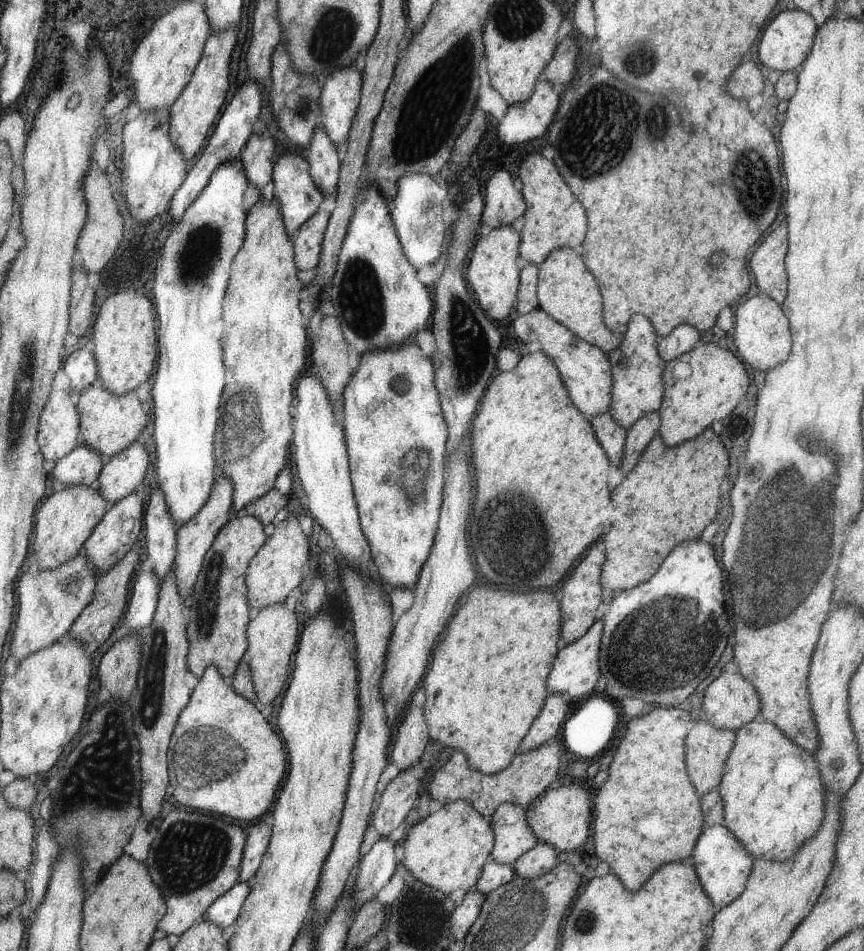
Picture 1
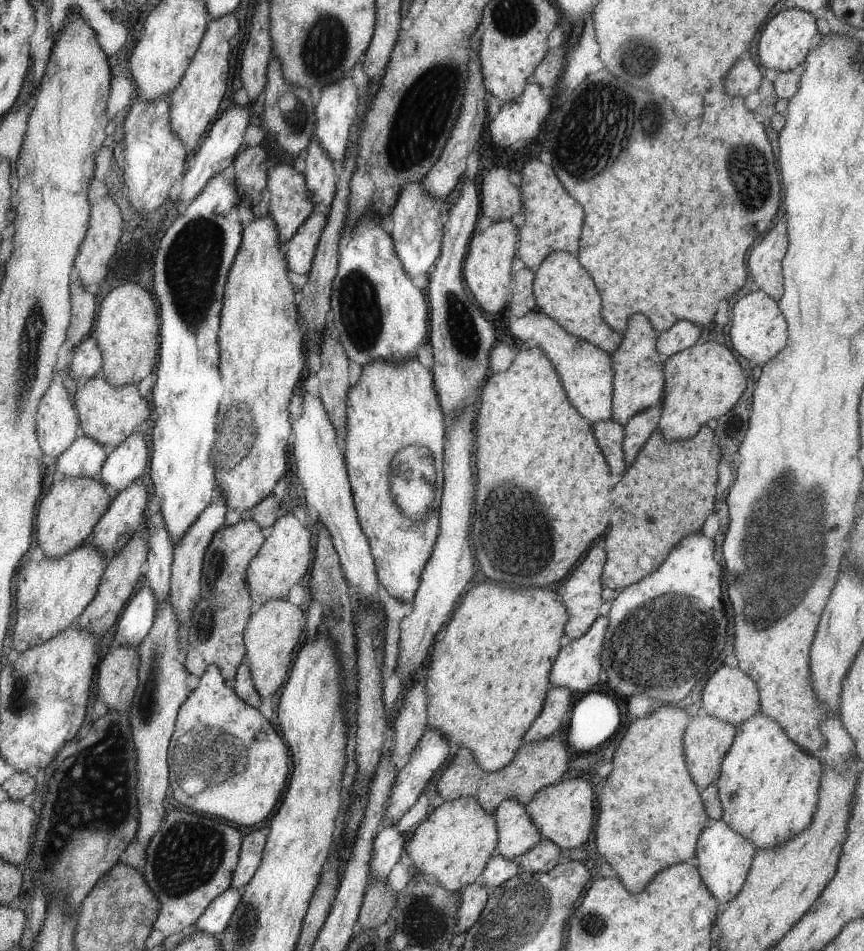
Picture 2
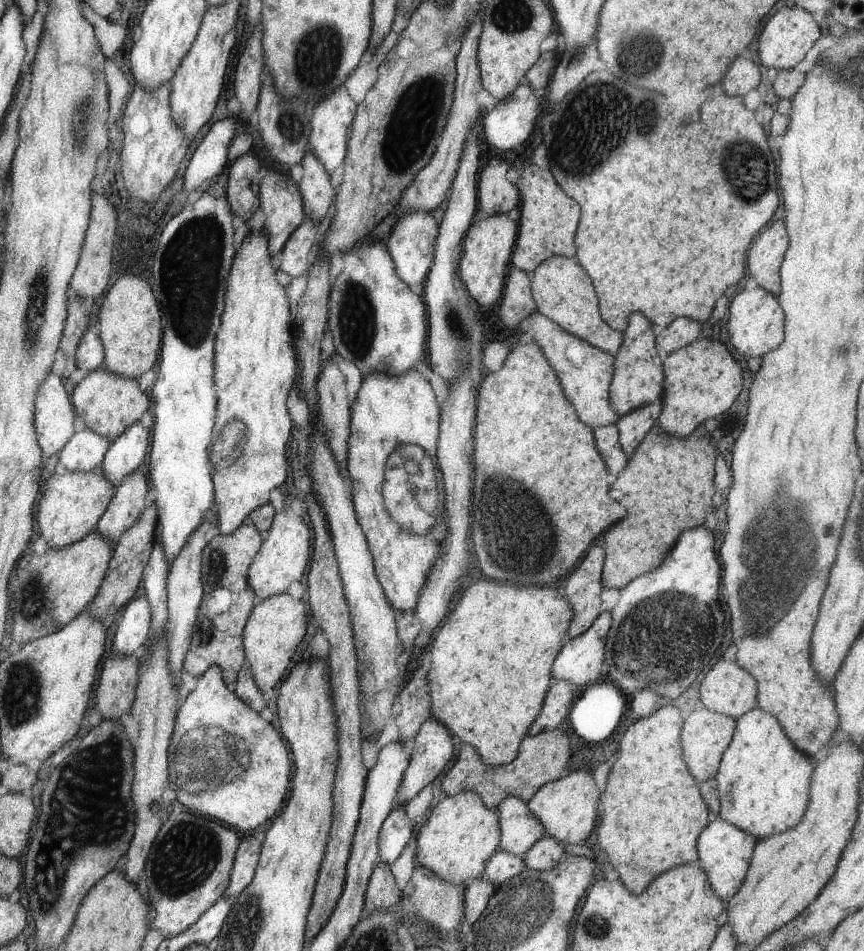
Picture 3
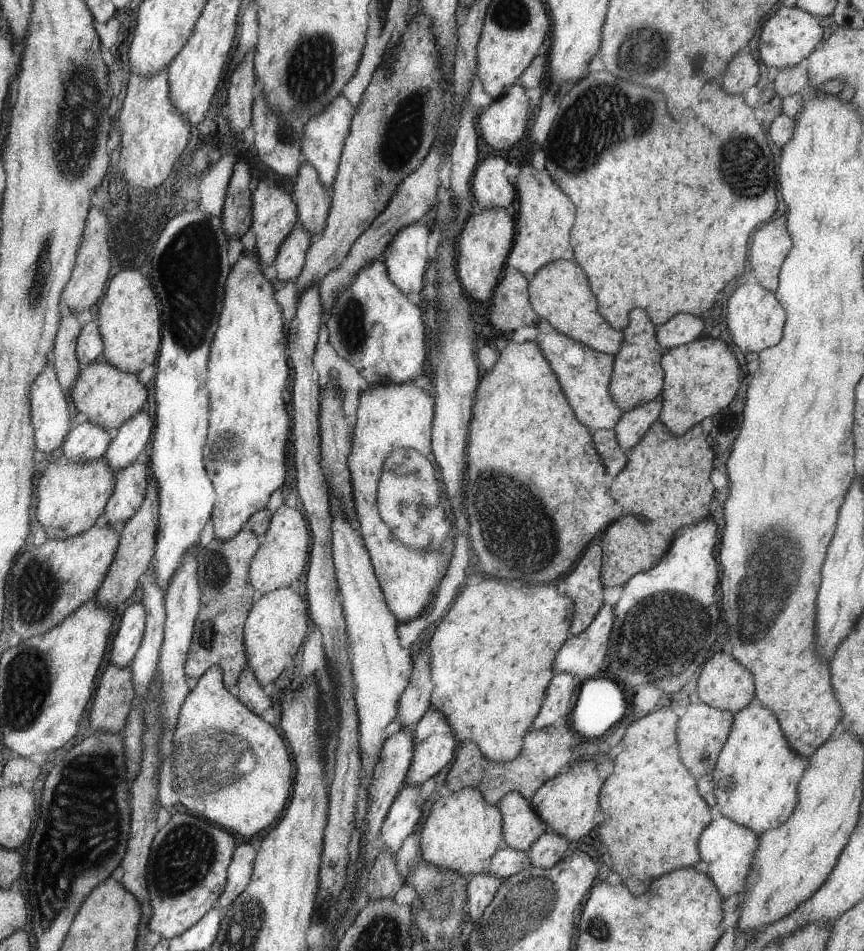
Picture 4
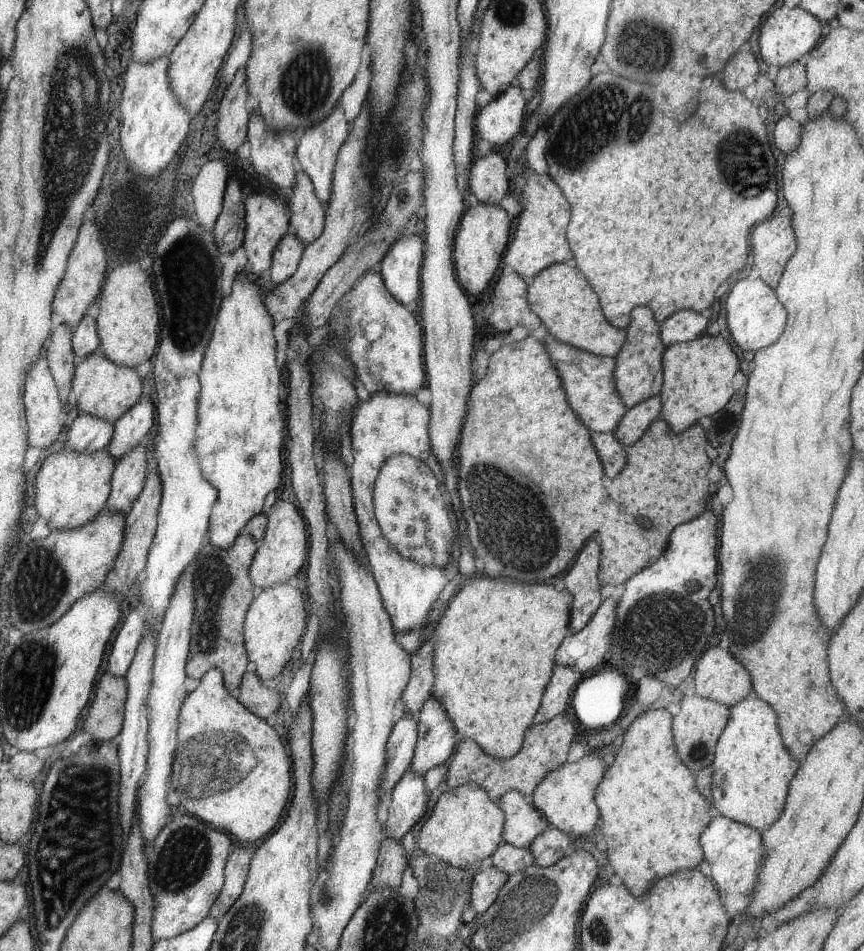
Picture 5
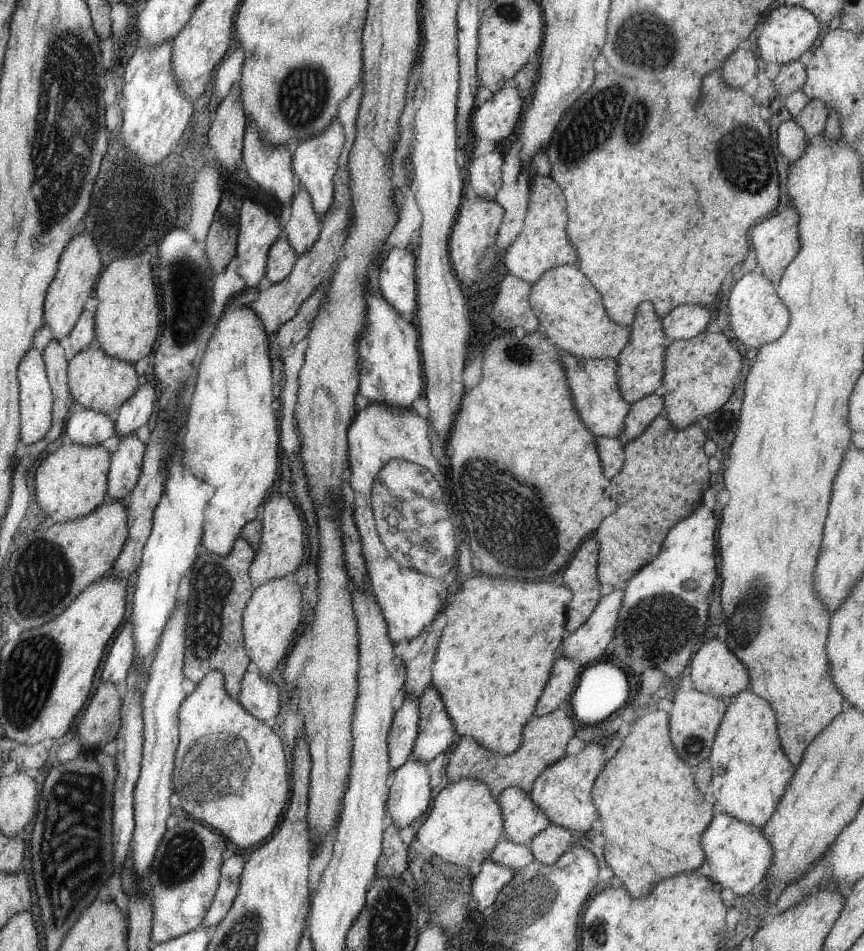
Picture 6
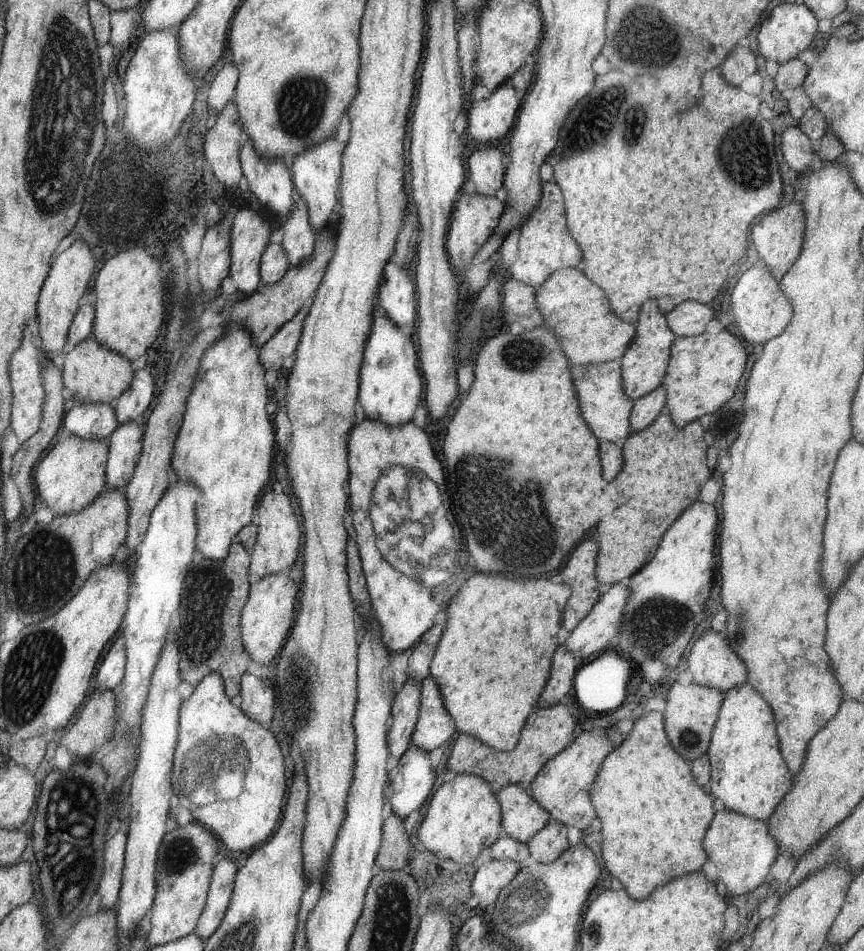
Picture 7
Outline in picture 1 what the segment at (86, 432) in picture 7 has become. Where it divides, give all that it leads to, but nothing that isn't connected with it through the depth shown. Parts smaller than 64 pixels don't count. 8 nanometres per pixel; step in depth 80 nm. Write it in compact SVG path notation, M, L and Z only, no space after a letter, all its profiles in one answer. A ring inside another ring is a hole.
M78 446L69 456L57 461L51 473L57 487L81 485L96 490L105 462L97 451Z

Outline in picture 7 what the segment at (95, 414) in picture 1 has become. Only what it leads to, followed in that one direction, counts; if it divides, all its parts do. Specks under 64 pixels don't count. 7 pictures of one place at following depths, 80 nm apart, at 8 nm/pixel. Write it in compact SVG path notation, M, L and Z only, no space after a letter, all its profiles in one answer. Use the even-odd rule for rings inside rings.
M93 336L76 345L66 356L62 367L63 385L79 403L114 405L122 393L131 388L135 380L132 364L121 354L106 348Z

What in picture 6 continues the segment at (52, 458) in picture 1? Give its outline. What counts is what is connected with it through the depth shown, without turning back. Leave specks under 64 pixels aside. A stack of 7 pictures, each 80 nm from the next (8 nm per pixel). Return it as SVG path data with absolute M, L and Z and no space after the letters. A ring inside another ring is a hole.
M40 329L37 332L33 349L25 354L18 371L18 378L20 379L21 441L24 446L30 446L41 441L53 428L53 404L56 399L53 395L52 384L49 382L44 359L45 349L53 338L50 329Z

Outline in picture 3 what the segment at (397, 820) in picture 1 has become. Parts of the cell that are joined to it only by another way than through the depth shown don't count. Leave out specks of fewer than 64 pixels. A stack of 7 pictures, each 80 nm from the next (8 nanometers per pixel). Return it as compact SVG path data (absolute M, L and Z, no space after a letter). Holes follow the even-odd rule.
M432 716L421 726L421 731L412 740L411 746L413 751L409 758L409 765L404 771L402 782L397 790L395 806L398 807L407 805L410 800L414 800L418 796L418 792L424 786L434 782L438 778L438 774L444 770L444 766L454 756L454 744L450 731Z

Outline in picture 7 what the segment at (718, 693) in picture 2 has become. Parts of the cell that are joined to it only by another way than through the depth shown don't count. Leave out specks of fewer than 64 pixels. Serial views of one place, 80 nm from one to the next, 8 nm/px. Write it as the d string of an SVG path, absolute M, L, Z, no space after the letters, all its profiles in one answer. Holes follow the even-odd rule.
M714 630L702 632L688 651L686 668L697 685L726 693L747 682L747 668L732 652L727 637Z

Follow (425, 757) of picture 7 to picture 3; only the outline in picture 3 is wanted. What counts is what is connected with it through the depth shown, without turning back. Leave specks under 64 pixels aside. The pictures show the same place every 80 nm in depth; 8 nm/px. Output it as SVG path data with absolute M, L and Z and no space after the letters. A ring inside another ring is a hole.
M395 806L386 817L379 832L379 860L392 864L402 854L406 845L412 843L414 824L406 819L405 806Z

